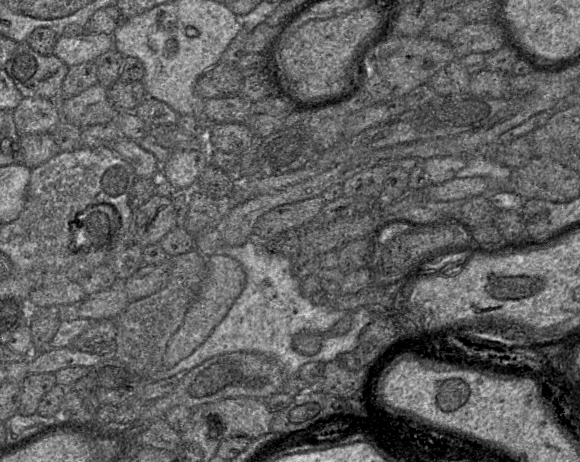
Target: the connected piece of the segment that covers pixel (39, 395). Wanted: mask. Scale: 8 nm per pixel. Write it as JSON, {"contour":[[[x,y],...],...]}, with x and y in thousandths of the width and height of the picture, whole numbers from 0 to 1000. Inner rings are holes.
{"contour":[[[91,807],[48,810],[36,829],[36,868],[31,894],[50,900],[64,892],[72,861],[97,833]]]}

